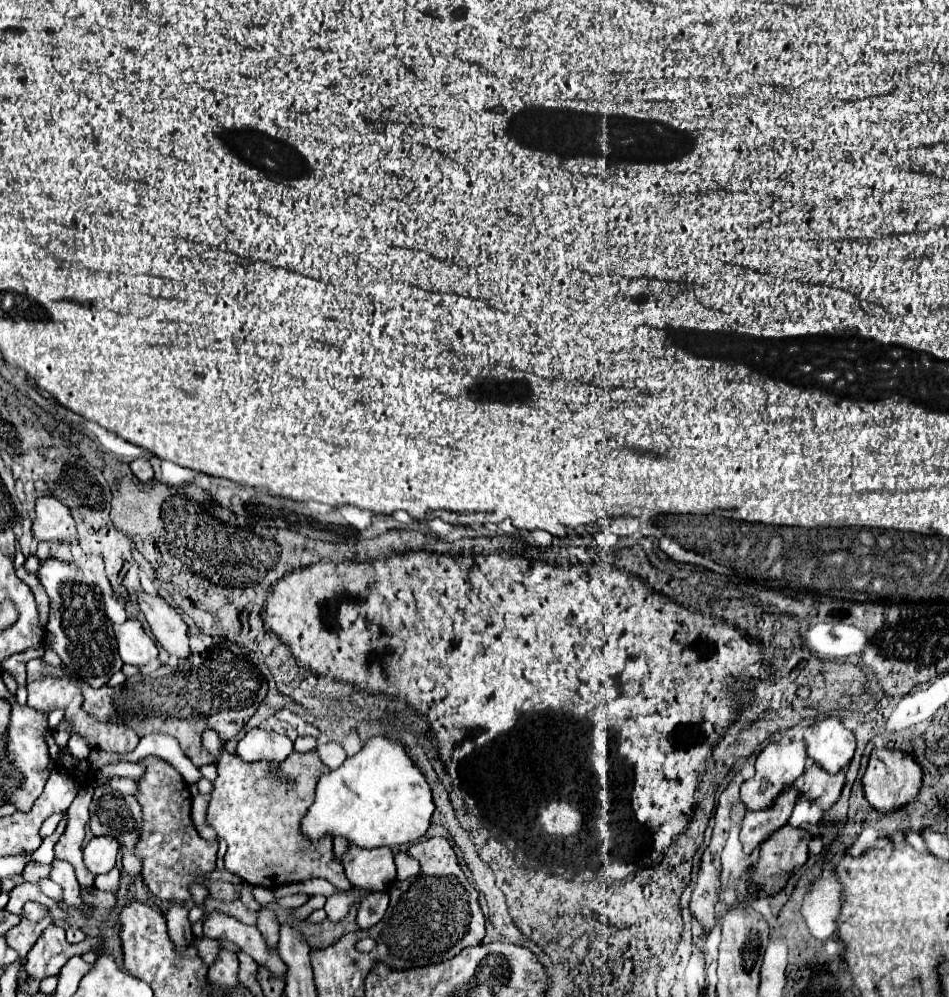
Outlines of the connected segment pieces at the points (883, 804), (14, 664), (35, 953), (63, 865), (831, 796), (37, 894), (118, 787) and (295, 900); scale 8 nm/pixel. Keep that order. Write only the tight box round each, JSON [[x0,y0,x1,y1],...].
[[861,749,921,813],[3,647,45,685],[25,925,99,981],[49,859,89,913],[801,765,845,811],[5,883,47,915],[109,777,135,795],[277,894,309,908]]

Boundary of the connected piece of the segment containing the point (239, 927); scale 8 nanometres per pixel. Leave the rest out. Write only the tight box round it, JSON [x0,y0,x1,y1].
[203,911,287,977]

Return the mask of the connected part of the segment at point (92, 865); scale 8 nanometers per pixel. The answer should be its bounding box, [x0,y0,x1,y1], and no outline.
[83,837,119,875]

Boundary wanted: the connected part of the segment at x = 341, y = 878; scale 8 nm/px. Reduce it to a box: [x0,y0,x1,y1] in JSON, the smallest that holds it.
[201,731,351,891]

